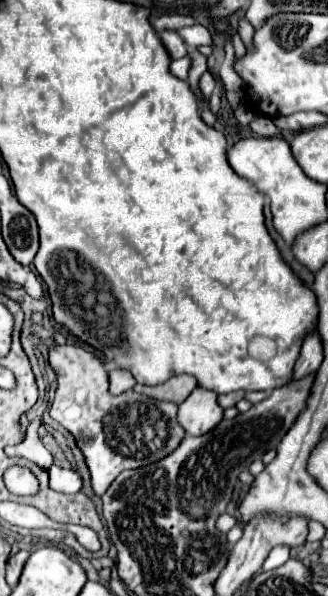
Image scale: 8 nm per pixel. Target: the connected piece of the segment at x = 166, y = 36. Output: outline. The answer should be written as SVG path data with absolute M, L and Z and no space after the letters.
M162 31L160 33L160 39L162 39L162 43L168 49L168 53L170 53L172 59L174 57L184 57L184 55L187 55L188 49L186 49L182 37L176 31Z

